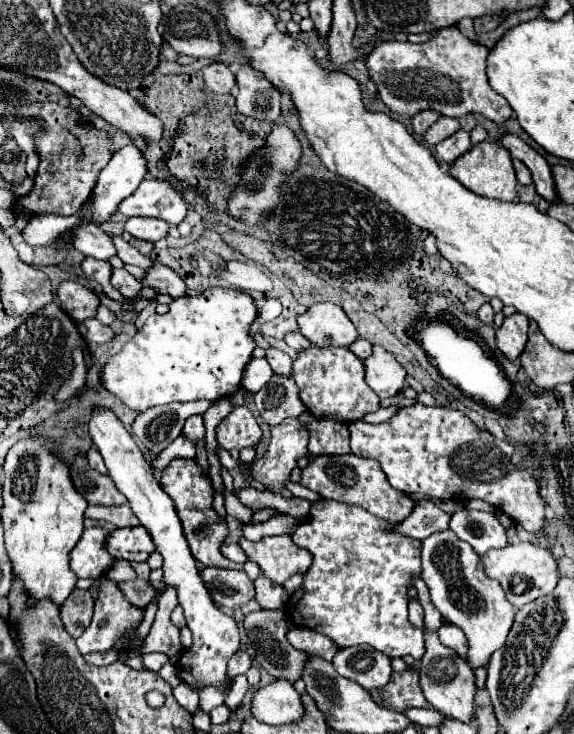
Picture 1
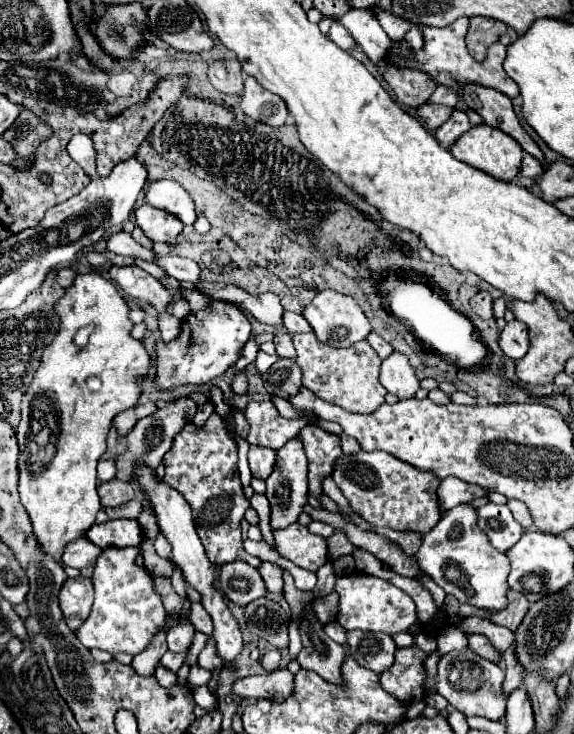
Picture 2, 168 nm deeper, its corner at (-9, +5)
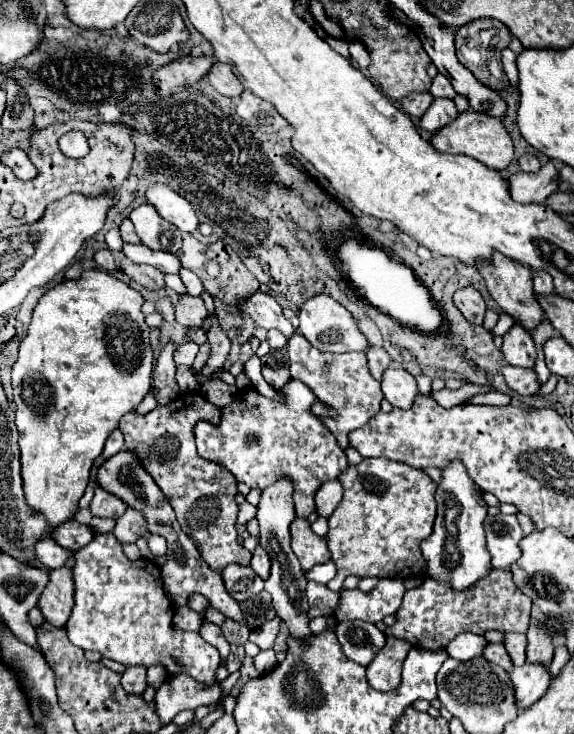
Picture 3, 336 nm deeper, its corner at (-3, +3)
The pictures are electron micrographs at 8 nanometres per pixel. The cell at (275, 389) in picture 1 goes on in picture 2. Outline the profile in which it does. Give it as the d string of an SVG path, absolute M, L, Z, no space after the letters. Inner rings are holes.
M280 359L274 363L264 375L264 387L270 395L290 399L290 395L298 395L298 387L302 387L302 371L294 359Z

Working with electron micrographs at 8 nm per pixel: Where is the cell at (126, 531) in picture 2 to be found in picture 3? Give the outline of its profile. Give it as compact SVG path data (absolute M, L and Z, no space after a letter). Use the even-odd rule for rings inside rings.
M66 521L64 525L58 525L50 537L60 543L64 549L70 549L70 551L78 551L82 549L84 545L88 545L88 541L92 541L94 537L94 531L88 527L88 525L82 525L78 521Z

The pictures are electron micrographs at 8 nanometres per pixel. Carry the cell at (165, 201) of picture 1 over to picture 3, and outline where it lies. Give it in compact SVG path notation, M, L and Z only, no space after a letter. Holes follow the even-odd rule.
M152 185L146 193L148 197L148 203L156 207L156 211L166 219L170 221L172 225L176 225L182 233L194 233L200 225L192 205L182 197L178 195L176 191L168 189L166 185Z

